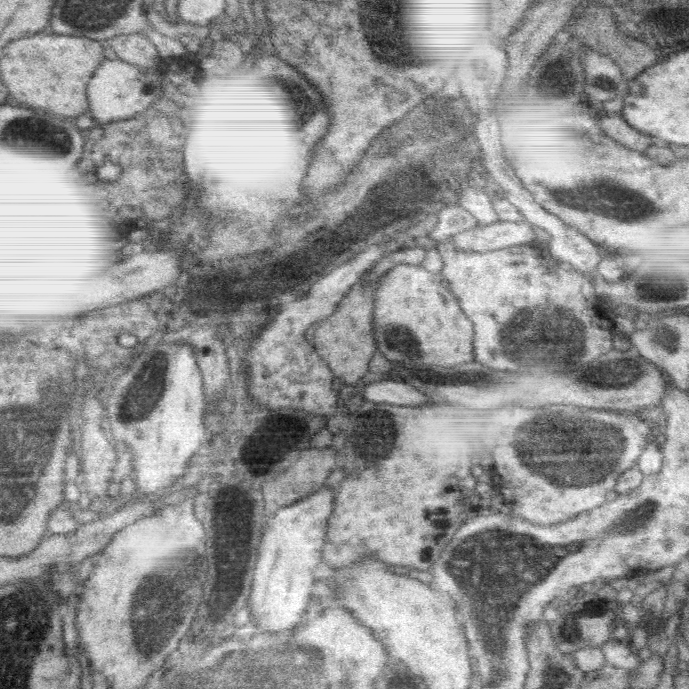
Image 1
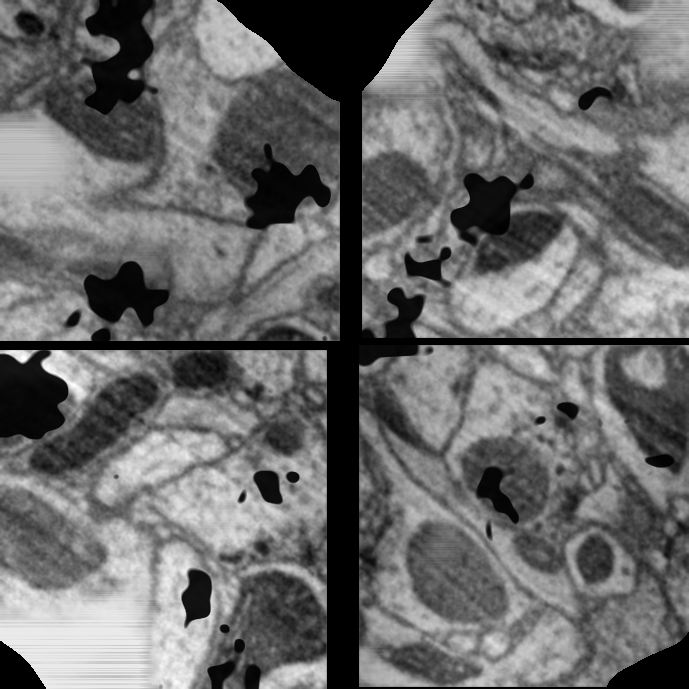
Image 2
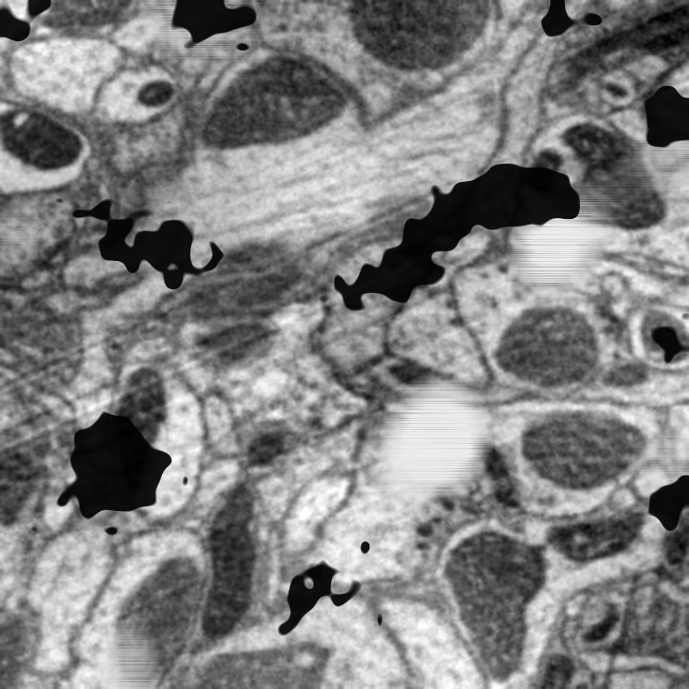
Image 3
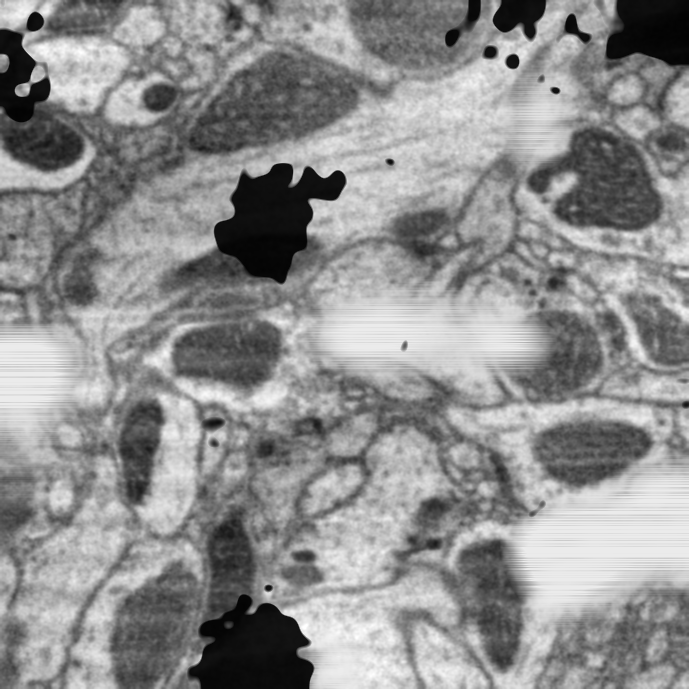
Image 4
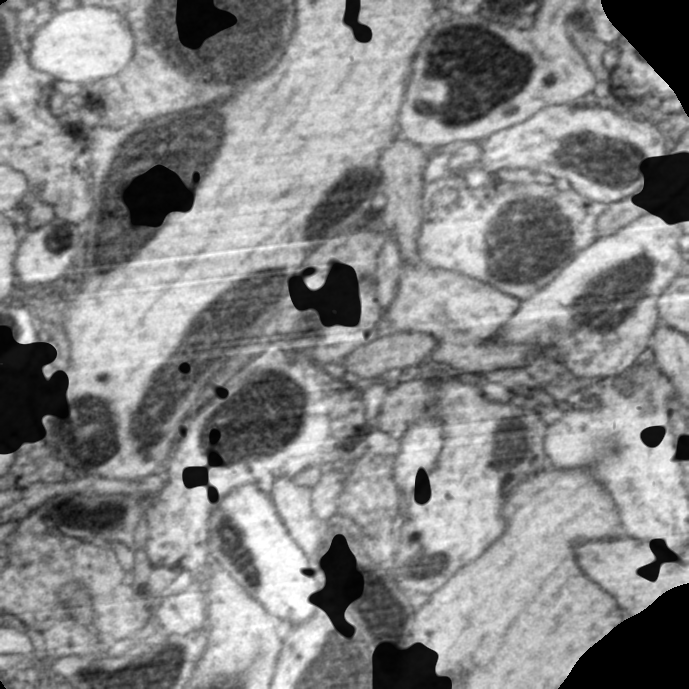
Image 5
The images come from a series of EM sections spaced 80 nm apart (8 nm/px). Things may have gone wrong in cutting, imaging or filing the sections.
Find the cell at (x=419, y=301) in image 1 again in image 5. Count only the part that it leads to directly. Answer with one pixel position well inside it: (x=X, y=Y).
(x=461, y=313)

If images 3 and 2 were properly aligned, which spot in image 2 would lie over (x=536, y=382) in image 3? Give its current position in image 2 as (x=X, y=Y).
(x=472, y=501)

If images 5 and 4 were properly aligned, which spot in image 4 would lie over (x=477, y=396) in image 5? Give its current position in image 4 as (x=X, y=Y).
(x=427, y=460)

